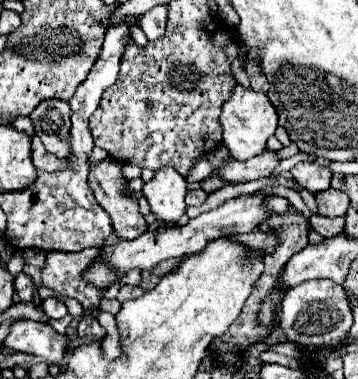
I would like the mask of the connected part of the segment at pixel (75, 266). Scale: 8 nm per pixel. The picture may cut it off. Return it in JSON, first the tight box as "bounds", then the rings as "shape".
{"bounds":[43,248,101,310],"shape":[[[87,248],[75,254],[51,252],[43,268],[43,284],[61,296],[75,298],[83,310],[97,308],[101,302],[101,288],[95,288],[85,280],[85,272],[91,268],[95,258],[101,254],[99,248]]]}

